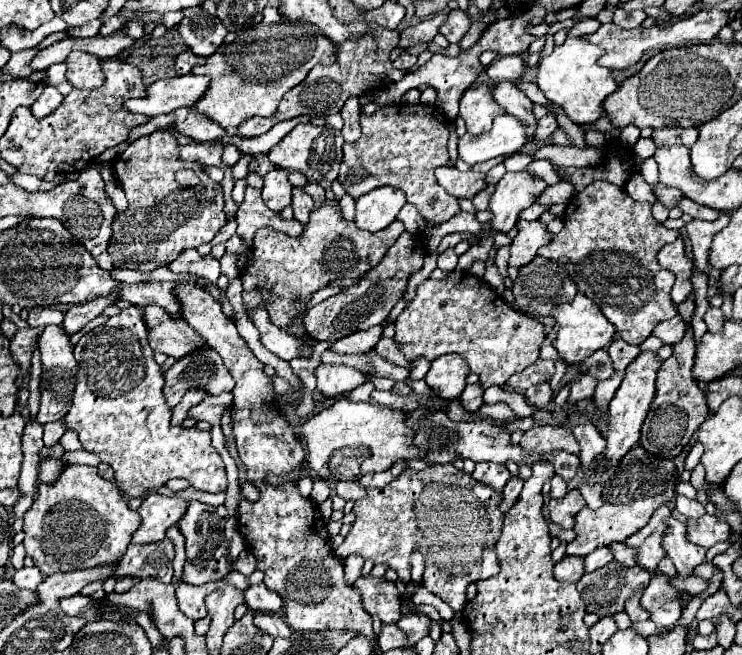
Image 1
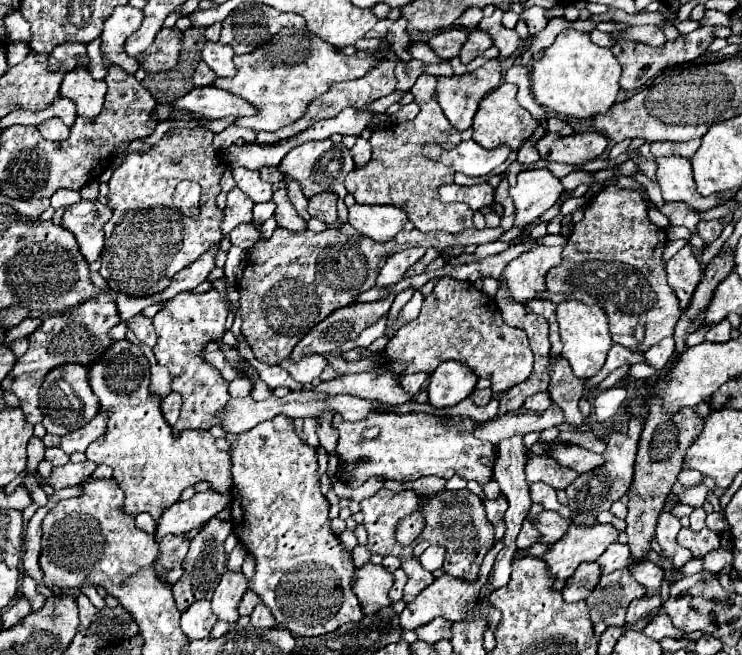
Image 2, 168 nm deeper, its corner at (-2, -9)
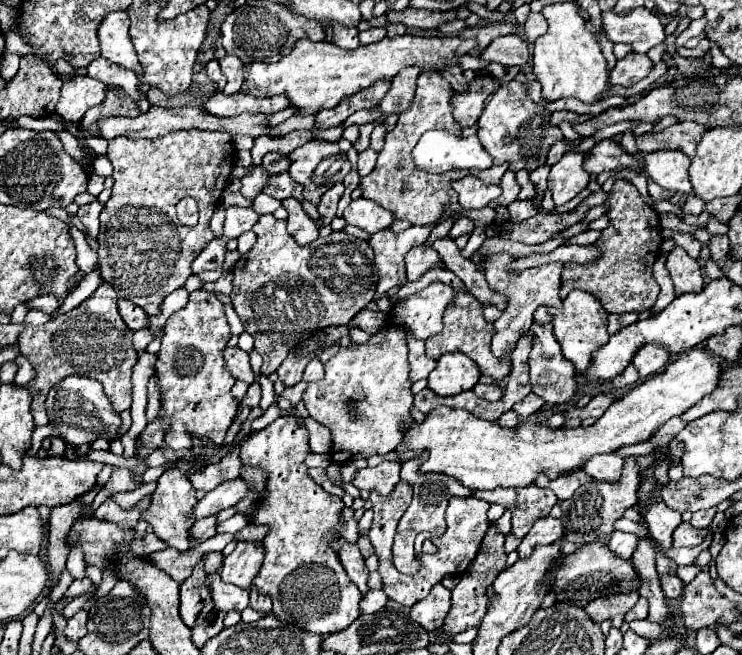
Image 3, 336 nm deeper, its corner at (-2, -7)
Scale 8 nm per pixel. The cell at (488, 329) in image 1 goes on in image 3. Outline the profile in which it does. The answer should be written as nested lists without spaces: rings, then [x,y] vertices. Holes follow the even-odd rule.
[[[457,292],[453,306],[449,306],[449,310],[443,316],[443,326],[445,328],[443,328],[441,334],[437,334],[429,342],[425,342],[429,358],[439,360],[447,352],[463,352],[471,360],[477,362],[477,366],[481,368],[481,374],[487,374],[487,376],[491,376],[495,380],[503,380],[509,374],[511,364],[507,360],[497,360],[491,354],[491,346],[489,346],[491,344],[491,334],[493,334],[491,324],[485,322],[485,318],[483,318],[483,304],[477,302],[471,294]]]

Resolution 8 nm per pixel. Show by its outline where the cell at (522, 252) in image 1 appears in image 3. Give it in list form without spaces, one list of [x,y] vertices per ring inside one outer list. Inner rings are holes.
[[[507,252],[493,254],[493,256],[487,258],[485,270],[483,270],[489,286],[493,286],[493,290],[503,292],[509,298],[509,306],[503,310],[501,318],[495,322],[495,336],[493,336],[493,342],[491,342],[491,352],[499,360],[509,360],[511,358],[511,352],[515,350],[517,342],[521,340],[521,334],[525,334],[531,328],[533,312],[539,306],[555,306],[555,308],[561,306],[561,298],[559,298],[561,270],[563,270],[561,262],[529,268],[529,270],[523,270],[521,274],[517,274],[517,276],[513,276],[509,272],[509,264],[511,262],[513,262],[513,256],[509,256]]]

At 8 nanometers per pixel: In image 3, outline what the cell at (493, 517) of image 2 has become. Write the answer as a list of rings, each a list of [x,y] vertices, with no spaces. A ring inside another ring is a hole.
[[[491,524],[489,534],[485,534],[485,542],[483,542],[483,550],[479,552],[479,556],[471,562],[469,570],[461,576],[459,584],[453,590],[453,610],[449,612],[449,616],[445,618],[445,626],[443,632],[445,634],[459,634],[463,630],[467,630],[469,626],[479,626],[481,618],[485,614],[487,608],[487,590],[493,584],[493,580],[497,578],[497,574],[501,574],[501,570],[507,568],[507,552],[503,548],[505,538],[501,534],[495,534],[495,524]]]

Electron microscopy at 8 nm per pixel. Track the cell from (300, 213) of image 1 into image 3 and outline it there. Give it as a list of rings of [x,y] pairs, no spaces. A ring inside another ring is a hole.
[[[287,172],[271,174],[269,180],[267,180],[267,186],[263,188],[263,192],[277,198],[277,200],[285,200],[285,198],[297,198],[299,202],[303,200],[301,186]]]

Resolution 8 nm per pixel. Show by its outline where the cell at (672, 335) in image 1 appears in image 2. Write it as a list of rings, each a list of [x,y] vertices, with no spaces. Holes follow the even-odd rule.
[[[663,338],[659,344],[651,346],[643,356],[645,356],[647,364],[661,370],[661,368],[669,366],[669,362],[673,358],[673,350],[675,350],[675,342],[671,338]]]

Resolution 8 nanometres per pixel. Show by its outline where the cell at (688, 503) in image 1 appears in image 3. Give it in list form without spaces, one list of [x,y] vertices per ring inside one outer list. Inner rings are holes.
[[[709,508],[709,510],[699,510],[699,512],[695,512],[693,518],[691,518],[691,526],[693,526],[693,528],[709,528],[715,514],[717,514],[717,508]]]

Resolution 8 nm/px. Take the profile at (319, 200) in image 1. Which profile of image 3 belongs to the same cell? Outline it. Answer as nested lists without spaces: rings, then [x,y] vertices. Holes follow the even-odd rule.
[[[337,182],[333,188],[329,188],[329,190],[323,194],[323,198],[321,198],[319,206],[317,206],[317,210],[319,210],[319,214],[321,214],[321,220],[323,220],[321,226],[329,224],[329,222],[335,218],[337,202],[339,202],[339,198],[343,196],[343,190],[345,190],[343,182]]]

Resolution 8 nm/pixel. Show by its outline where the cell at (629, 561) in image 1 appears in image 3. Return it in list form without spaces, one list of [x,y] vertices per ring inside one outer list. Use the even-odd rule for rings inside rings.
[[[673,574],[661,576],[661,588],[667,598],[681,598],[683,596],[683,582]]]

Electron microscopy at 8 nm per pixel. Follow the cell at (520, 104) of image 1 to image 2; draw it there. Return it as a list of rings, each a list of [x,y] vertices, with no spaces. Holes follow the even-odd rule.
[[[551,132],[543,134],[535,142],[535,150],[543,160],[555,160],[579,168],[581,164],[597,158],[607,148],[607,138],[599,132],[575,134],[575,136],[555,136]]]

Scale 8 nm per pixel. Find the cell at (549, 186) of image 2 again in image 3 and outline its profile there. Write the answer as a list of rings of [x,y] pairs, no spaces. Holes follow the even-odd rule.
[[[565,152],[563,158],[551,166],[549,190],[553,192],[555,206],[573,200],[589,184],[589,172],[583,168],[587,152]]]

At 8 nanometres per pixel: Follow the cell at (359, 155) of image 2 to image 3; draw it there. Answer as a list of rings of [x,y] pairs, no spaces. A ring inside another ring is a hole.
[[[367,148],[365,152],[359,154],[359,176],[367,176],[373,172],[375,168],[375,162],[377,162],[377,152]]]

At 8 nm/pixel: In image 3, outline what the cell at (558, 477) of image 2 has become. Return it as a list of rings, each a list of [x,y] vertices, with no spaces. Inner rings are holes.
[[[573,470],[573,474],[563,474],[561,478],[555,478],[555,480],[549,480],[545,476],[537,476],[537,482],[535,484],[541,486],[541,488],[553,490],[559,500],[567,500],[567,498],[573,496],[573,492],[579,486],[583,486],[583,484],[587,484],[591,480],[593,478],[589,474],[585,474],[583,470]]]

